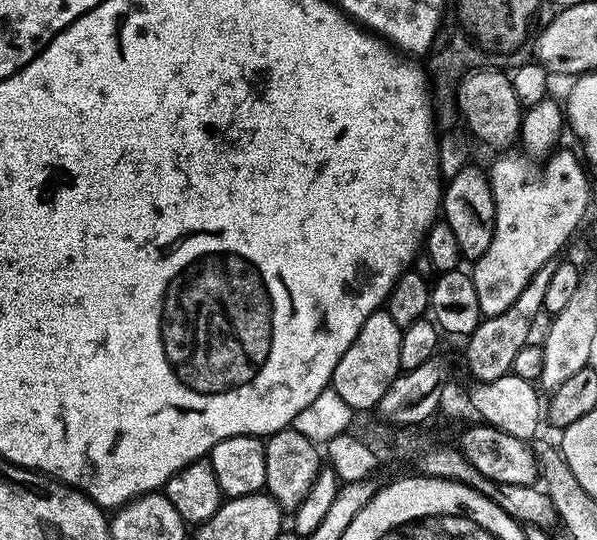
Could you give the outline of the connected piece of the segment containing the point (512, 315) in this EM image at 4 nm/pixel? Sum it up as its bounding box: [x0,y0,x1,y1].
[466,257,559,383]

